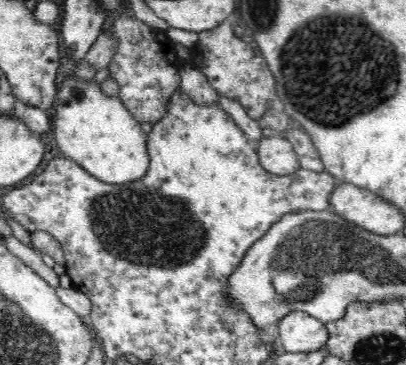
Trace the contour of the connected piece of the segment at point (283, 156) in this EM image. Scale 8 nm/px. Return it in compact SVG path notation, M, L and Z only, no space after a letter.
M263 136L261 141L255 143L255 148L260 164L269 172L286 174L295 168L301 168L294 155L293 146L289 145L286 137Z

